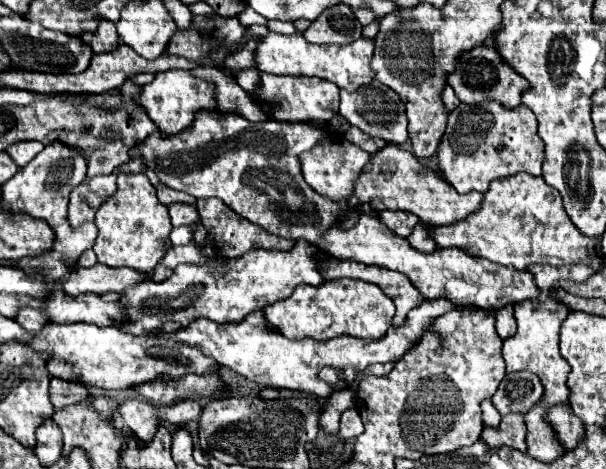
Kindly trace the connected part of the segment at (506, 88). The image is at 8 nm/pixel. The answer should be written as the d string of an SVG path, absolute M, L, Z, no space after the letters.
M480 46L480 48L474 48L472 52L466 52L456 62L456 70L448 76L448 84L454 88L460 102L478 104L480 100L496 98L496 100L504 100L504 104L512 104L512 108L516 108L516 104L520 104L520 92L524 92L524 88L528 88L528 84L524 84L522 76L516 76L516 72L512 72L510 68L504 68L504 64L500 64L500 56L496 56L496 48L492 48L492 46Z

